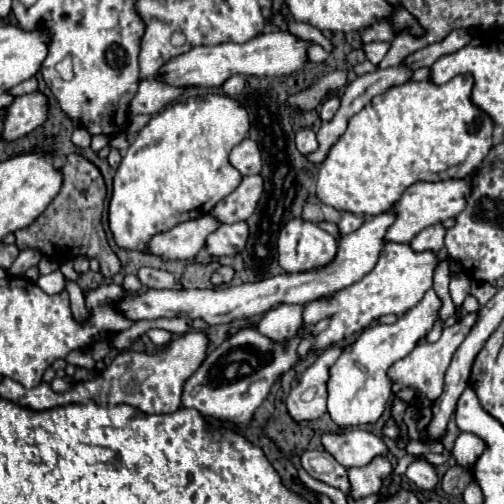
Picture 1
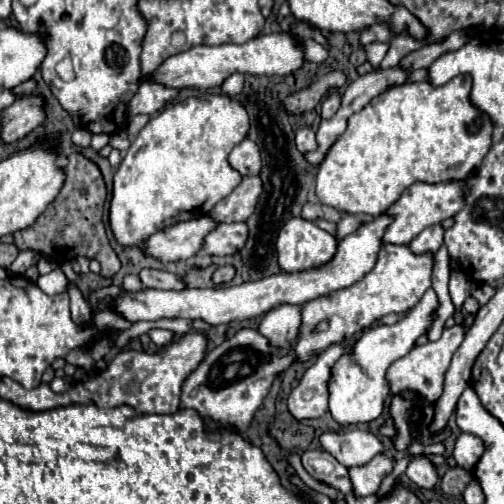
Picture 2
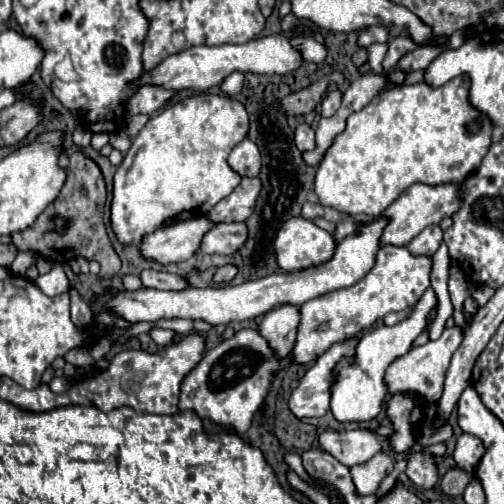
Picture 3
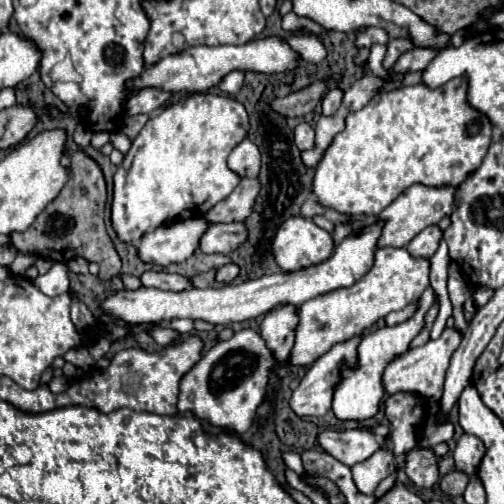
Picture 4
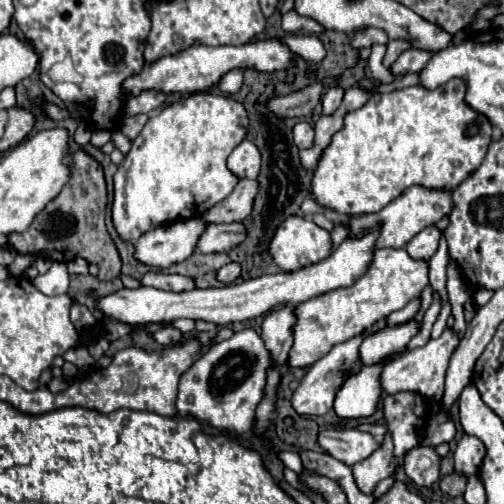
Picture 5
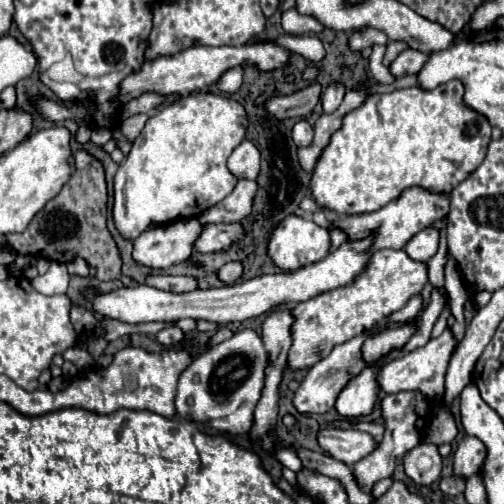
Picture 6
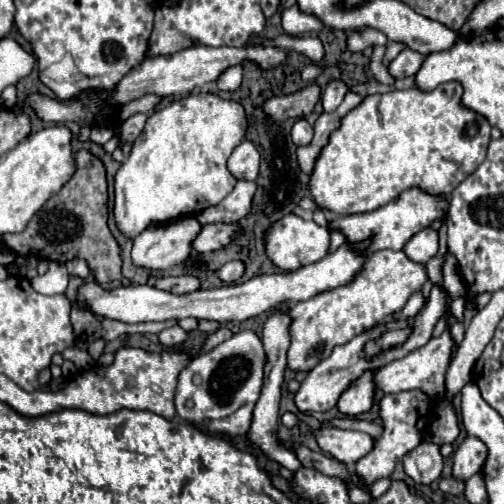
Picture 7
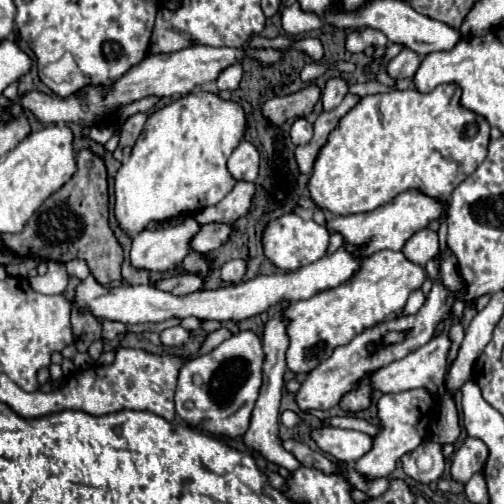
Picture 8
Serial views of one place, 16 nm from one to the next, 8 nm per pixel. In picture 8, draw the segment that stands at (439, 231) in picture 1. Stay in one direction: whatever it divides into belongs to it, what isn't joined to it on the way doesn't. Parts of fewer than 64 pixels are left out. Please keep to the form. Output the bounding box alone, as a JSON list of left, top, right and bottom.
[402,228,438,266]

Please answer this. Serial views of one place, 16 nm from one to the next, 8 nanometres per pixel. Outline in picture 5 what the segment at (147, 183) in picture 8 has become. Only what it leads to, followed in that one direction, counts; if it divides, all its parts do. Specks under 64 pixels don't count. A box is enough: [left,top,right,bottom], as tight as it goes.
[112,94,248,240]

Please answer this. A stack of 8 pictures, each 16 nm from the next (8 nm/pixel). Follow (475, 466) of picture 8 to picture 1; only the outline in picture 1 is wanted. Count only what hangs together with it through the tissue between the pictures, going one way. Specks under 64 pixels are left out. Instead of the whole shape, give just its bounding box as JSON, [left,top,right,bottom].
[454,432,484,470]

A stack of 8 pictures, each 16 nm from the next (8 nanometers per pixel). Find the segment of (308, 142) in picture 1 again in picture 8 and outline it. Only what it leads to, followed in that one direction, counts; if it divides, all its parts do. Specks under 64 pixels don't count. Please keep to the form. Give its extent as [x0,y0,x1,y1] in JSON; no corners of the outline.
[290,118,312,146]

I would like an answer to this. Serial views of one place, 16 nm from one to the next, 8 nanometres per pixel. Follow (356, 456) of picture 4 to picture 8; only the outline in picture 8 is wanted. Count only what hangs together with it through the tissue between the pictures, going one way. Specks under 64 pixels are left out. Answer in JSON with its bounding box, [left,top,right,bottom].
[310,426,372,466]

